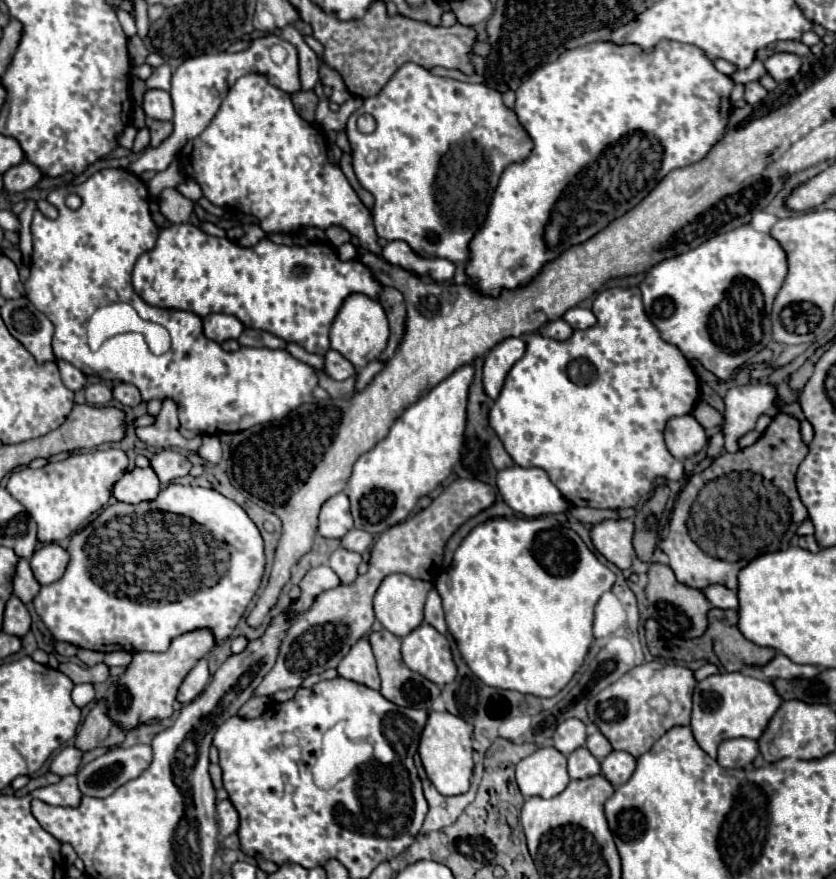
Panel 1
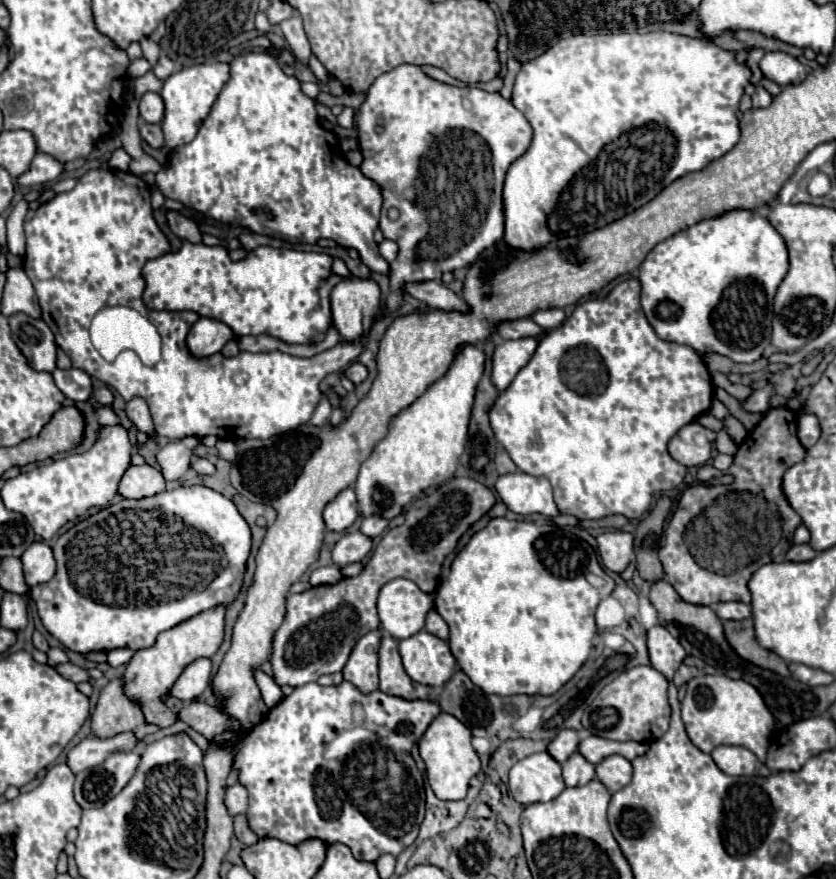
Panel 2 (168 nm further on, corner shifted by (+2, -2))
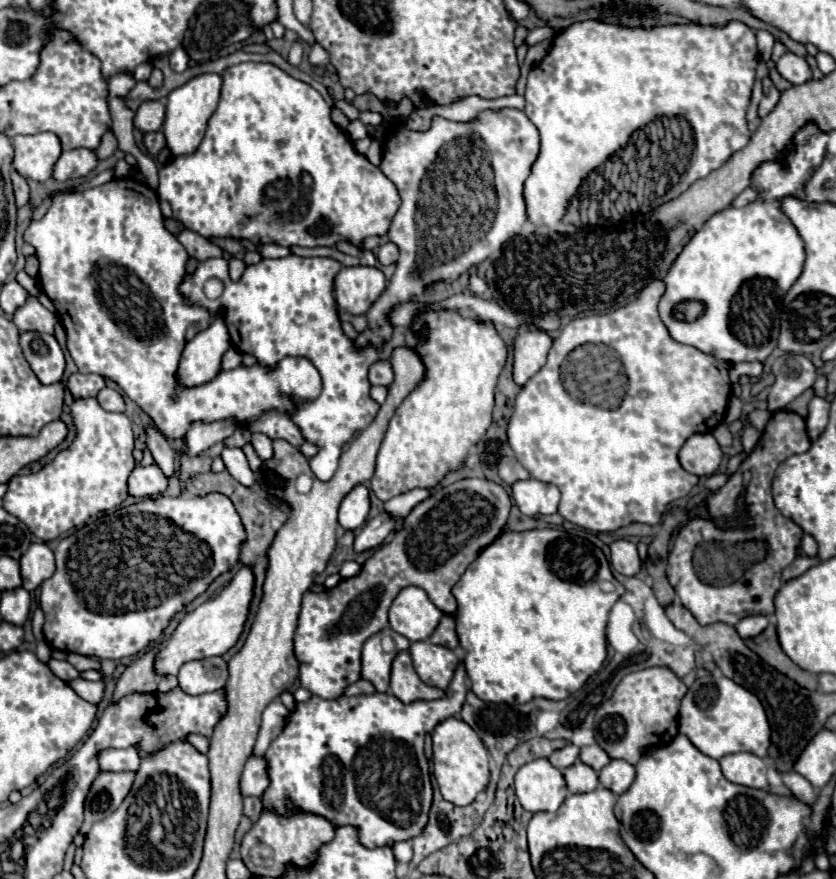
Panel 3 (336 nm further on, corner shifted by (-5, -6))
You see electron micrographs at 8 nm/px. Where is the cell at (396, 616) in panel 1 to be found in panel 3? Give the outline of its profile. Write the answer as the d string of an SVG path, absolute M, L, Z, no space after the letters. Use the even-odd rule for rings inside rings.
M404 588L390 606L390 628L410 642L428 640L438 626L442 612L432 604L422 588Z

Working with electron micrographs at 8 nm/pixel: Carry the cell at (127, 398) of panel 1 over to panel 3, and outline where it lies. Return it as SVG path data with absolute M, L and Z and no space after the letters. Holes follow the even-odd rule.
M148 428L148 450L154 456L154 464L170 478L174 474L174 452L154 428Z

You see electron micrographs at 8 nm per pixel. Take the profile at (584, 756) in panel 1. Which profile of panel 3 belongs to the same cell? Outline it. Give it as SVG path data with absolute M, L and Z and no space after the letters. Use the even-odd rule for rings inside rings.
M576 760L576 764L572 764L572 768L566 768L562 774L564 774L568 790L572 794L592 792L600 784L598 782L598 774L590 766L586 766L584 762L580 762L580 760Z

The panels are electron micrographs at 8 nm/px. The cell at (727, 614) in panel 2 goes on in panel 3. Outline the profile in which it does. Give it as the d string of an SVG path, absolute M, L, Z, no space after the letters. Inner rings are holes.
M748 616L748 618L744 618L736 624L736 632L740 634L740 638L746 640L746 638L752 638L752 636L758 636L766 626L768 626L766 616Z

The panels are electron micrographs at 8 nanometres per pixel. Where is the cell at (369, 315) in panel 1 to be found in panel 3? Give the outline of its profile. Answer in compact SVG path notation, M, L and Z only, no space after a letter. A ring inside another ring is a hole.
M344 266L334 278L336 302L352 314L366 314L384 288L386 278L382 270L370 266Z

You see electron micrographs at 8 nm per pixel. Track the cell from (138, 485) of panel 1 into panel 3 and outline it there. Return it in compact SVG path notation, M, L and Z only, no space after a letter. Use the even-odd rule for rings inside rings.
M156 464L136 466L128 478L128 494L136 498L160 494L166 490L166 486L168 486L168 478Z

